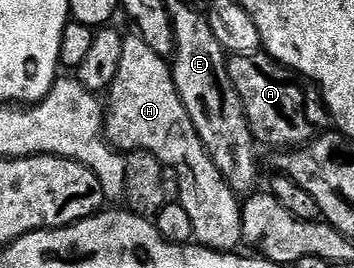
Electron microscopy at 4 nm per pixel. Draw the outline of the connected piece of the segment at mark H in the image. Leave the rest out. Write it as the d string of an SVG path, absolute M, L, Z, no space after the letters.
M125 37L122 64L118 64L118 76L106 97L104 132L108 141L121 152L144 150L165 167L173 166L180 181L178 200L190 215L193 239L209 250L235 251L239 247L236 245L245 241L241 199L215 166L199 138L175 87L169 59L154 52L154 48L150 48L141 37Z

